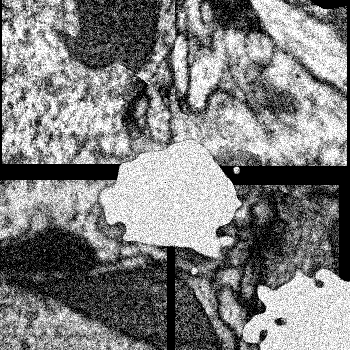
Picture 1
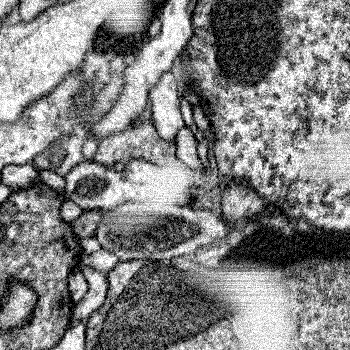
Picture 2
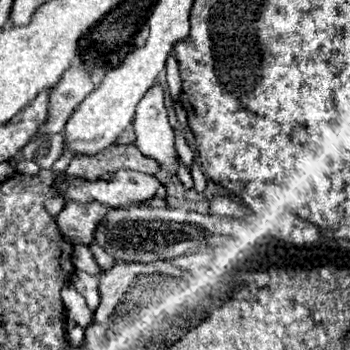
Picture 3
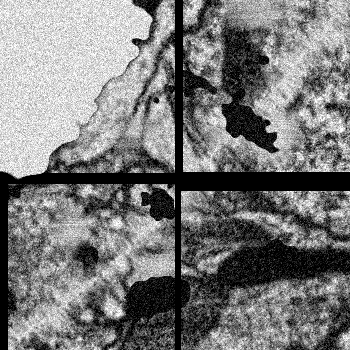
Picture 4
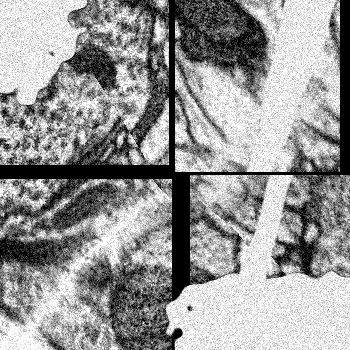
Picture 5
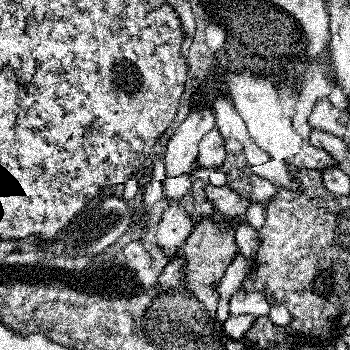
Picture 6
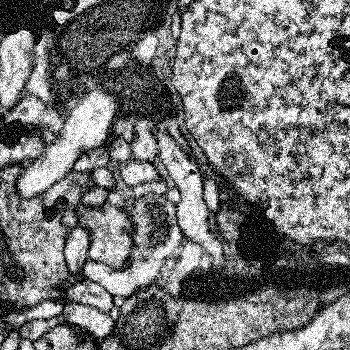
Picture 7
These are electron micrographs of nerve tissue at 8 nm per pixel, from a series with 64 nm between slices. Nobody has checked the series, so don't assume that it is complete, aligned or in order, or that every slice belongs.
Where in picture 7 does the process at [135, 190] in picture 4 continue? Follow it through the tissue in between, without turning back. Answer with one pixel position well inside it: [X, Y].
[145, 144]

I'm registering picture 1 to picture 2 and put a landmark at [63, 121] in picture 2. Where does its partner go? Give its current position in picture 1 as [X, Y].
[308, 109]

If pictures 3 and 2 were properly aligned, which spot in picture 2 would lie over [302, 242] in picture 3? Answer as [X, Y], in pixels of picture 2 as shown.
[289, 239]

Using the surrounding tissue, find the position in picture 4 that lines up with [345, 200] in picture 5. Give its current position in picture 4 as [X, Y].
[31, 198]

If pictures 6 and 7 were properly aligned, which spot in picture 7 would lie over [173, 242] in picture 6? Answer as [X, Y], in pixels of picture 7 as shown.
[158, 242]

